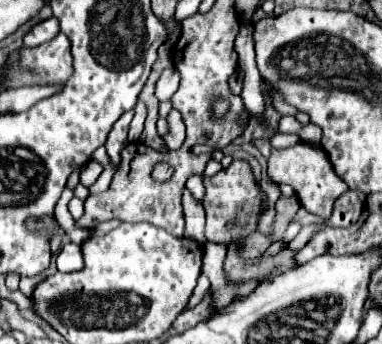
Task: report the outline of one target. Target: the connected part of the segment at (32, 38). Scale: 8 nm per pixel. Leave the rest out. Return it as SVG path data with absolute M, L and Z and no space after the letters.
M51 17L51 19L41 21L39 25L35 25L35 27L25 35L23 43L25 43L25 47L37 47L37 45L41 45L41 43L51 41L59 31L61 31L61 29L59 29L59 21L57 21L55 17Z

